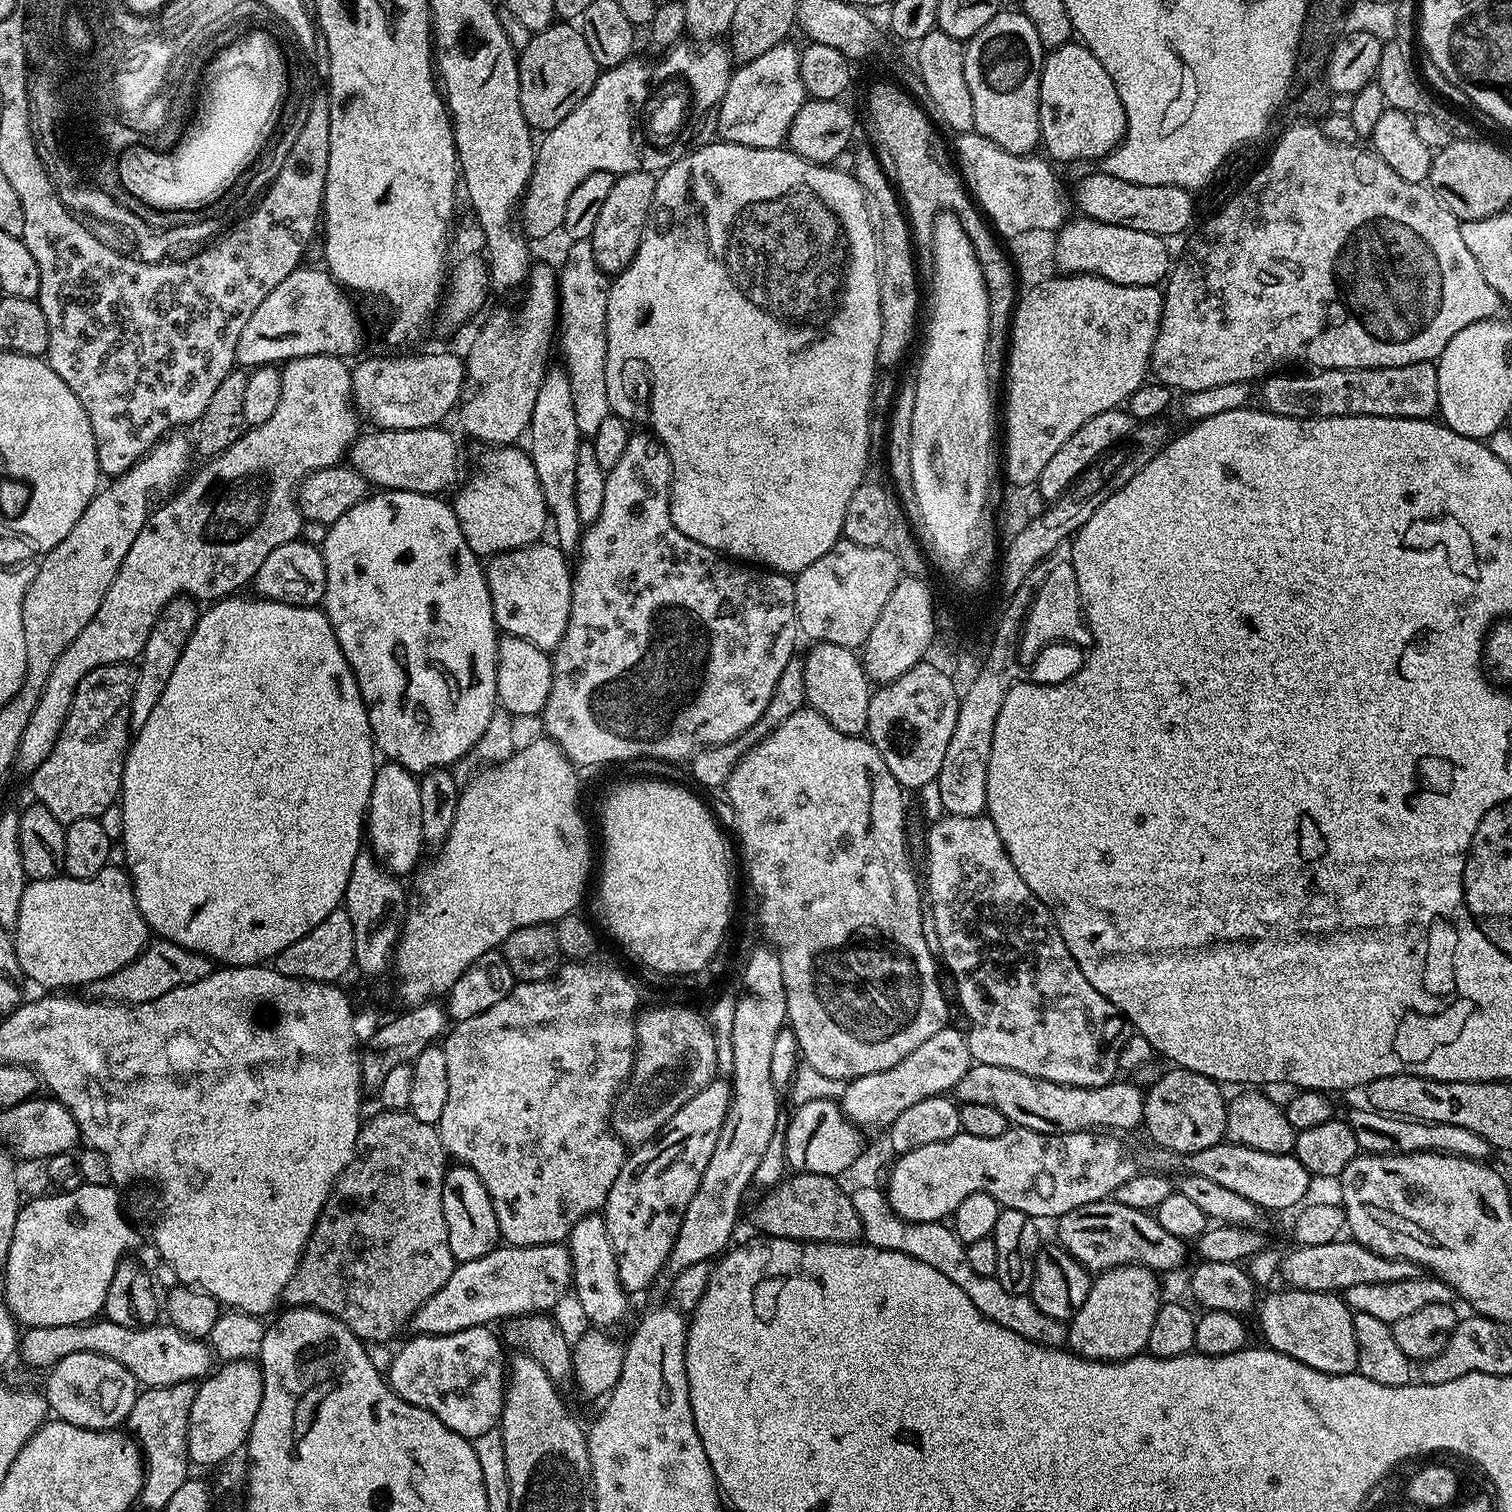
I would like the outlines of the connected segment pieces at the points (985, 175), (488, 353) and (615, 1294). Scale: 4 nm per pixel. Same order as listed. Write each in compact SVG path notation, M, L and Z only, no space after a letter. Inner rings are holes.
M975 130L961 132L955 139L954 160L958 171L969 193L1001 237L1009 238L1032 229L1056 232L1067 223L1066 198L1047 159L1002 150Z
M548 264L531 265L523 289L524 301L520 312L511 316L508 312L496 312L480 328L480 333L472 340L472 349L466 355L464 369L464 387L460 392L460 420L464 428L476 440L485 440L491 446L512 446L529 431L534 414L534 404L538 399L538 390L542 386L546 369L549 367L548 351L552 348L552 336L558 332L558 276Z
M592 1212L583 1216L570 1230L566 1247L572 1259L572 1278L574 1296L596 1330L612 1330L628 1316L629 1293L625 1292L618 1274L618 1258L614 1254L614 1246L610 1242L610 1234L606 1230L606 1222L600 1212Z

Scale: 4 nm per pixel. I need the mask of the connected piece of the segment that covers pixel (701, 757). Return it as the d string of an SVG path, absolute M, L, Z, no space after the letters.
M793 658L788 660L786 662L786 670L782 670L782 674L776 683L774 694L770 698L766 710L762 710L758 722L754 726L750 726L741 736L736 737L734 740L725 744L711 744L709 748L702 748L692 755L690 757L690 765L692 764L693 778L704 788L723 789L728 783L728 778L734 770L734 766L744 757L745 752L749 748L753 748L759 740L770 735L775 728L782 726L782 722L786 722L786 718L790 718L790 714L794 714L799 708L805 707L805 690L806 680L804 678L803 659Z

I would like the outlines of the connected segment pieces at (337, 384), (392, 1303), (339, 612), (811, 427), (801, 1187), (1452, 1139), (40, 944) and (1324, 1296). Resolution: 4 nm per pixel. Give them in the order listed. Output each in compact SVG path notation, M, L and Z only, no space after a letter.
M321 354L294 358L280 368L280 377L282 398L278 398L274 414L266 422L249 427L226 451L211 457L205 463L208 465L171 497L172 501L160 504L164 509L164 516L160 516L164 572L168 572L168 596L173 599L189 597L215 602L239 593L243 584L251 585L258 566L266 562L266 554L278 550L278 546L286 546L286 542L303 533L305 519L296 505L300 481L312 472L337 467L356 441L358 412L352 398L351 371L341 357Z
M405 1110L402 1112L377 1111L377 1116L372 1116L363 1121L360 1126L360 1137L356 1143L356 1155L348 1164L348 1168L340 1179L336 1181L335 1188L332 1189L332 1197L326 1202L326 1206L320 1215L320 1221L316 1223L316 1229L313 1230L311 1238L308 1240L308 1247L304 1257L300 1260L298 1270L294 1278L286 1286L282 1297L283 1303L288 1306L311 1306L320 1312L330 1314L338 1318L342 1323L354 1333L362 1342L368 1340L392 1340L400 1332L400 1327L407 1325L412 1317L416 1315L421 1306L446 1286L450 1282L450 1274L455 1270L457 1260L450 1250L448 1241L448 1231L446 1230L446 1218L442 1210L442 1186L444 1185L444 1173L446 1171L446 1153L437 1125L418 1122L411 1112Z
M376 490L368 499L358 502L354 510L346 510L338 522L330 525L326 542L322 545L324 565L326 566L326 590L322 601L322 610L328 616L330 626L338 638L338 646L358 682L358 690L364 699L368 711L368 721L376 747L384 752L389 761L401 766L413 774L431 772L434 768L448 768L455 760L471 753L486 728L491 716L498 709L496 698L496 646L498 629L492 613L492 599L488 589L488 577L481 557L470 550L466 538L460 529L460 523L451 503L436 494L426 492L394 492Z
M709 142L693 147L684 153L669 168L663 169L656 176L656 189L652 199L652 208L648 211L648 221L640 239L636 256L611 281L608 289L608 305L606 306L606 398L615 401L616 396L624 396L628 388L620 384L624 376L624 367L628 360L641 360L652 371L652 393L648 396L648 416L652 419L651 431L656 439L663 442L670 454L672 463L672 497L668 503L670 518L686 538L694 538L694 542L702 542L702 546L713 548L729 558L740 562L751 562L768 570L785 574L795 574L810 566L822 554L831 550L842 538L846 506L850 506L850 498L854 498L854 490L865 483L864 471L870 467L868 459L868 417L874 407L874 389L877 387L876 372L878 373L878 342L882 338L882 306L880 305L880 250L876 232L870 222L870 204L866 199L866 189L851 171L844 172L840 166L815 164L813 160L799 156L787 146L778 148L751 148L746 144L729 144L727 142Z
M807 1170L797 1171L796 1176L789 1175L776 1185L765 1191L752 1212L752 1224L757 1233L778 1240L799 1240L801 1242L819 1242L821 1244L851 1244L861 1239L861 1228L858 1213L854 1210L854 1202L847 1191L845 1193L836 1185L837 1181L830 1176L819 1176Z
M1371 1107L1356 1108L1346 1122L1354 1130L1357 1149L1368 1154L1387 1156L1389 1154L1411 1154L1413 1152L1443 1152L1449 1156L1465 1156L1467 1160L1487 1161L1490 1146L1486 1138L1466 1130L1466 1126L1450 1126L1446 1122L1429 1124L1426 1120L1414 1120L1403 1116L1393 1116L1387 1112L1378 1112Z
M109 866L100 871L94 878L74 878L67 874L54 876L49 880L32 880L26 886L22 894L22 906L20 907L20 922L16 934L16 957L20 963L21 970L24 971L25 977L36 984L41 984L44 990L72 990L68 988L80 988L90 986L96 980L105 980L110 974L122 970L127 964L133 964L140 957L140 953L148 947L150 943L150 929L142 914L138 910L136 895L132 889L132 877L128 875L123 867L115 868Z
M1288 1288L1283 1291L1272 1292L1265 1300L1263 1297L1259 1301L1258 1312L1260 1308L1260 1332L1264 1335L1263 1343L1275 1352L1286 1354L1319 1372L1329 1372L1331 1376L1355 1372L1358 1350L1352 1321L1354 1313L1345 1304L1343 1295L1334 1292L1311 1292L1305 1288Z

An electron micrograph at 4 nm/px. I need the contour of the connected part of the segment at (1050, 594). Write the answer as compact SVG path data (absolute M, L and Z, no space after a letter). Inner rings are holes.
M1064 560L1054 562L1046 582L1034 590L1028 612L1021 624L1020 639L1017 641L1017 659L1029 664L1038 652L1054 641L1071 640L1084 644L1089 641L1090 633L1083 619L1083 608L1080 605L1080 591L1077 586L1077 576L1072 563Z

